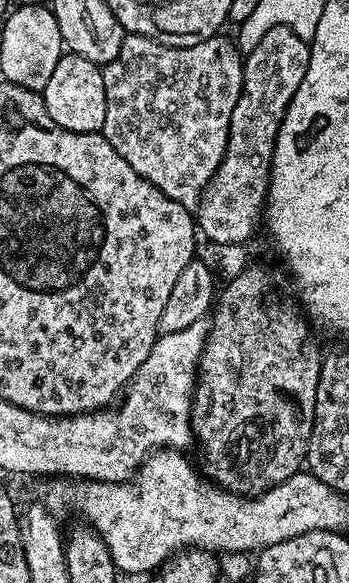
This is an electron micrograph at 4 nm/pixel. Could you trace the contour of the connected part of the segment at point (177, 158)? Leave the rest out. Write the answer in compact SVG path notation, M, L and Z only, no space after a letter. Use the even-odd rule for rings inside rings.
M125 33L118 56L103 69L106 88L104 139L154 188L188 209L197 209L203 192L225 154L230 118L241 95L244 63L239 47L219 34L203 38L198 44L167 46L146 35Z

